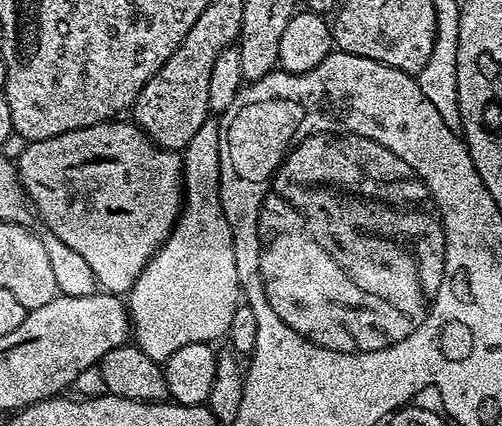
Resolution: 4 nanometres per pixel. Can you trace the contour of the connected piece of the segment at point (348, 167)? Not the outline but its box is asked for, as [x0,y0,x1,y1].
[218,50,482,356]

